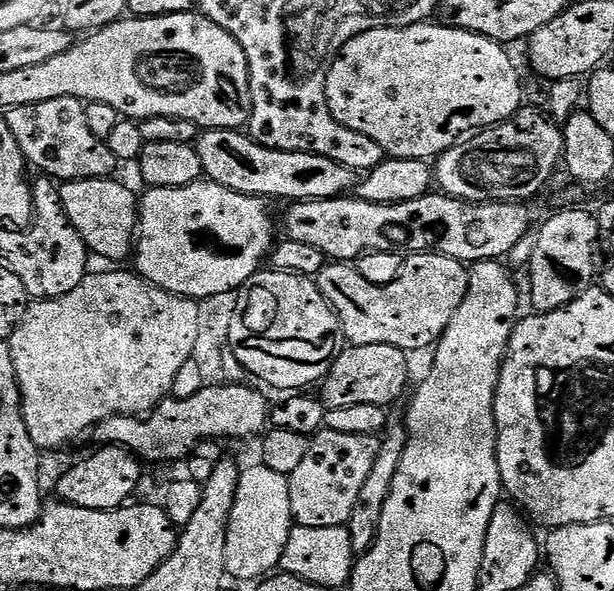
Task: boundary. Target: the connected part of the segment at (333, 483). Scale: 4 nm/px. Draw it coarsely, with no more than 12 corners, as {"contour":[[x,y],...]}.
{"contour":[[372,434],[312,435],[287,476],[294,523],[349,523],[375,468]]}

